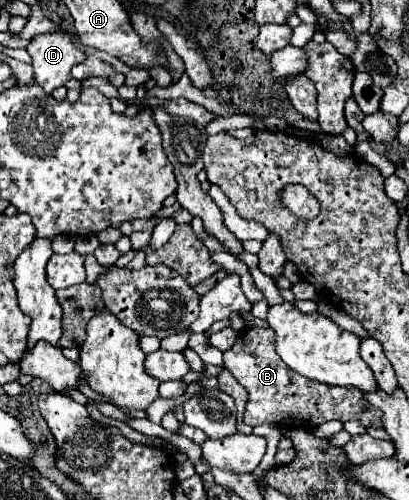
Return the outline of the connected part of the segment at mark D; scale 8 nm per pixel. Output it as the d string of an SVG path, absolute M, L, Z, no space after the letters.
M66 31L36 35L26 51L32 57L34 81L48 91L48 95L72 79L70 69L86 59L86 55L72 43L72 35Z

